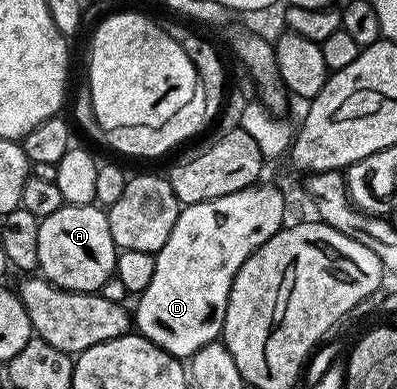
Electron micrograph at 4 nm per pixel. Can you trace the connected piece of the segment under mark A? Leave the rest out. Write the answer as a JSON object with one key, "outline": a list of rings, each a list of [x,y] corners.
{"outline":[[[63,205],[52,213],[52,217],[40,220],[40,242],[36,245],[38,254],[38,271],[41,278],[54,283],[61,291],[93,291],[101,292],[104,281],[108,281],[114,273],[119,247],[112,241],[112,229],[108,225],[108,214],[98,205]]]}

